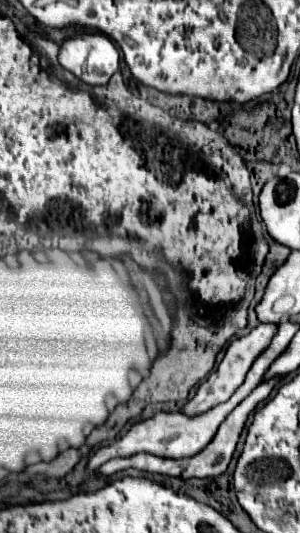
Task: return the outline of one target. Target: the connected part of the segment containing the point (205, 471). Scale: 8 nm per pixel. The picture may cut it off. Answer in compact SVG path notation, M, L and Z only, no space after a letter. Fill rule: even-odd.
M272 377L264 383L260 383L242 403L238 403L238 407L234 407L234 411L224 419L224 423L220 425L216 437L194 457L182 457L182 459L168 459L168 457L158 457L158 455L150 455L150 453L138 453L138 455L130 455L130 457L120 457L120 459L112 459L108 461L106 465L100 467L100 473L104 475L110 475L110 473L116 473L116 471L122 471L122 469L138 469L138 471L148 471L148 473L162 473L162 475L172 475L172 477L182 477L182 479L190 479L190 477L218 477L222 475L226 469L228 469L228 463L234 455L234 449L236 449L236 443L240 439L240 433L244 429L244 423L248 419L248 415L256 409L258 403L262 403L268 393L282 381L282 377Z

